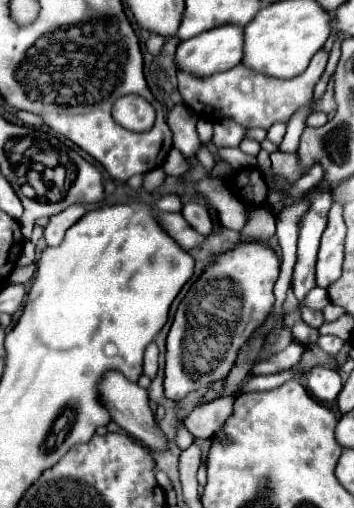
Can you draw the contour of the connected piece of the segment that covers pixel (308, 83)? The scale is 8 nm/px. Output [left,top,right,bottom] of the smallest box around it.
[178,50,328,130]

